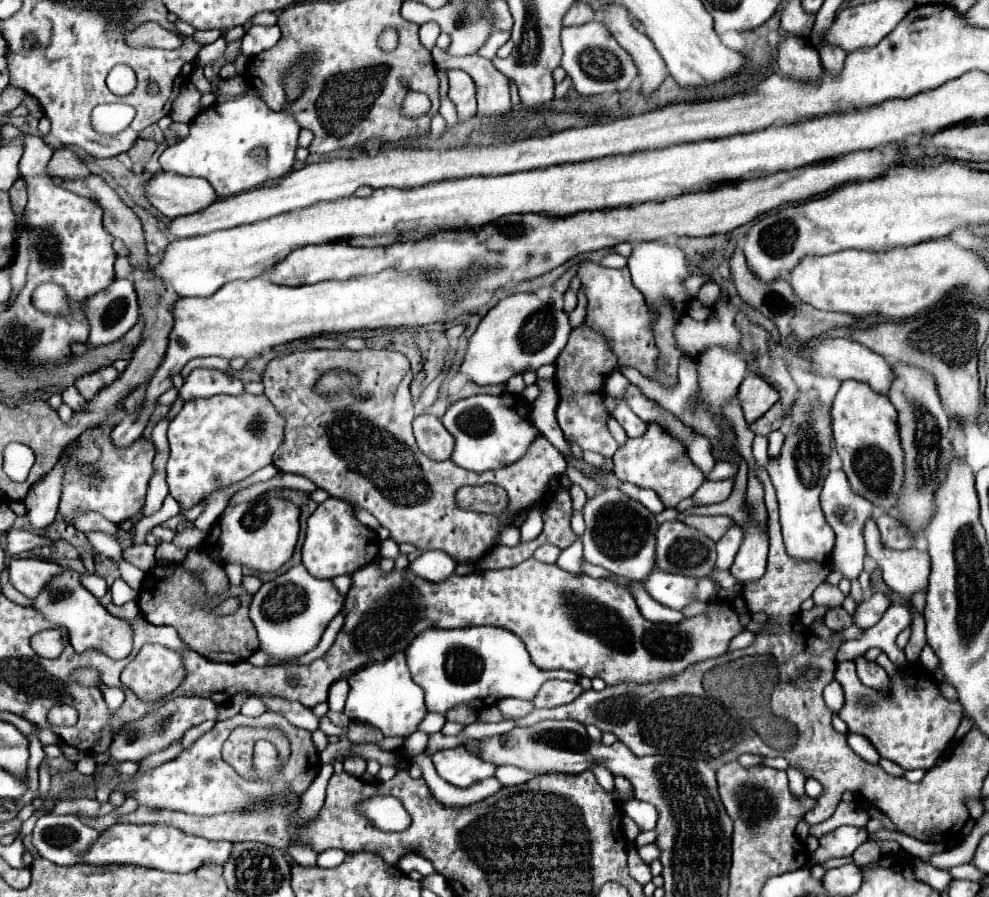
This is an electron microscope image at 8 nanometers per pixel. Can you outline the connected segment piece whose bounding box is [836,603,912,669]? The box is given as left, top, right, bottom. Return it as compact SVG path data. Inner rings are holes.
M900 603L890 605L886 609L884 617L874 627L862 631L862 635L858 635L856 639L844 641L840 645L838 655L836 655L836 663L856 659L858 655L864 655L866 649L878 647L890 657L890 661L894 665L898 665L902 669L906 665L906 657L904 657L904 651L898 649L896 637L910 623L912 623L912 611L906 605L900 605Z

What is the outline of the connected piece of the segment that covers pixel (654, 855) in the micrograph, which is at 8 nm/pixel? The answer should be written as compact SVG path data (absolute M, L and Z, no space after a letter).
M648 843L648 845L642 845L642 847L636 847L638 849L638 857L650 865L652 861L656 861L660 857L660 847L656 843Z

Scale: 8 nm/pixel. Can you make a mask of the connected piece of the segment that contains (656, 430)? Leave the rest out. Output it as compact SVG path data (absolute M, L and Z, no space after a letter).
M650 423L642 437L628 439L628 443L616 451L612 461L614 461L614 473L620 481L628 481L636 487L656 491L664 507L676 507L682 499L692 497L704 481L704 475L700 473L700 469L692 465L684 447L656 423Z

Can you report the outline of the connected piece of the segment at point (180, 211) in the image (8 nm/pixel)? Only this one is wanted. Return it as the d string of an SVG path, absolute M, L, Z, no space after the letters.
M160 171L144 183L144 193L162 215L174 219L206 209L218 197L206 179Z

